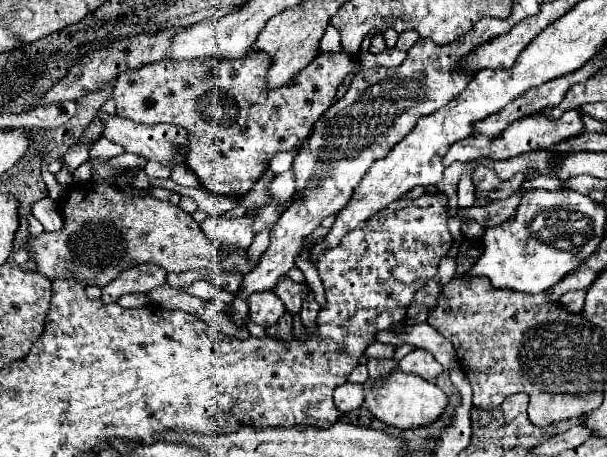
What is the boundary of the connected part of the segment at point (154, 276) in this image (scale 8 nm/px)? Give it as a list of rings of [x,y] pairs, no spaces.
[[[147,263],[141,267],[131,267],[129,271],[123,271],[121,277],[117,277],[113,283],[103,287],[103,301],[115,303],[117,297],[125,293],[147,293],[159,285],[165,283],[167,271],[155,263]]]

